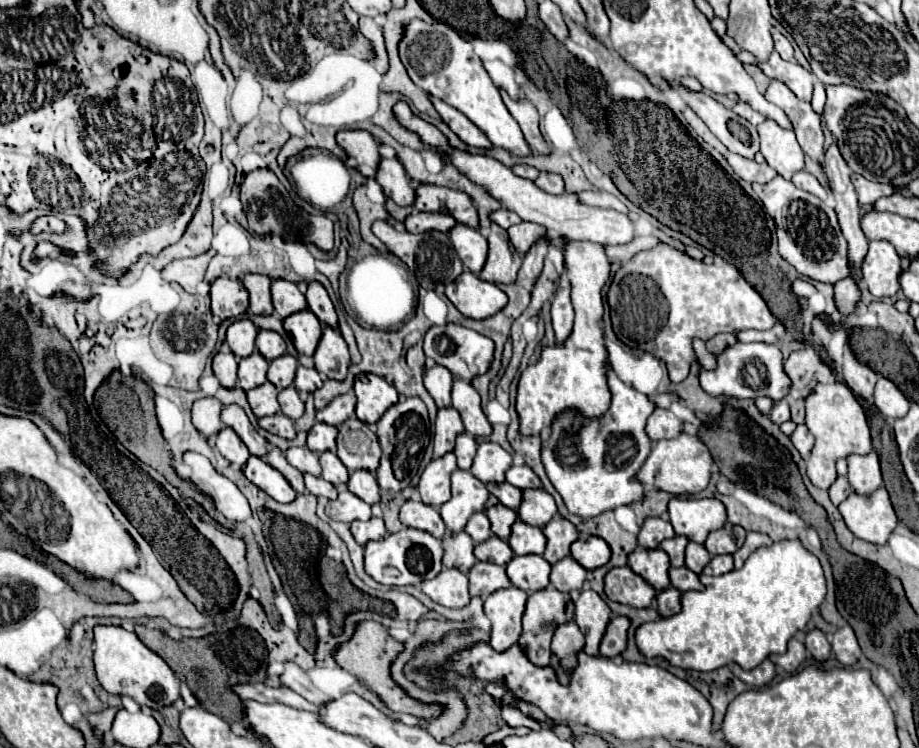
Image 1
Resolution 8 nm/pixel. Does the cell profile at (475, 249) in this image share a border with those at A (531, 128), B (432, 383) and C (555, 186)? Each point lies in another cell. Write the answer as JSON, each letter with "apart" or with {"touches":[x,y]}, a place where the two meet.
{"A":"apart","B":"apart","C":"apart"}

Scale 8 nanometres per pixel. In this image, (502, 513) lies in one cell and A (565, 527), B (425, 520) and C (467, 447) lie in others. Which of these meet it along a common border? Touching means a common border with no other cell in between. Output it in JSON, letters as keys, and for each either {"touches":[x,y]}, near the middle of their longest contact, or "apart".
{"A":"apart","B":"apart","C":"apart"}

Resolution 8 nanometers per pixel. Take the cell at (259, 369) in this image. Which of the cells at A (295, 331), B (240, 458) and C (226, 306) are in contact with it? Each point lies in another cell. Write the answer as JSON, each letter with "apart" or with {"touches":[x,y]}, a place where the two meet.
{"A":"apart","B":"apart","C":"apart"}

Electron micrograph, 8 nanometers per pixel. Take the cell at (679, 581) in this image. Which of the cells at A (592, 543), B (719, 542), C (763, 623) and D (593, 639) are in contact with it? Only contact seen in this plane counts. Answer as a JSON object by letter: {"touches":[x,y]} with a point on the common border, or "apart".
{"A":"apart","B":"apart","C":{"touches":[697,590]},"D":"apart"}

